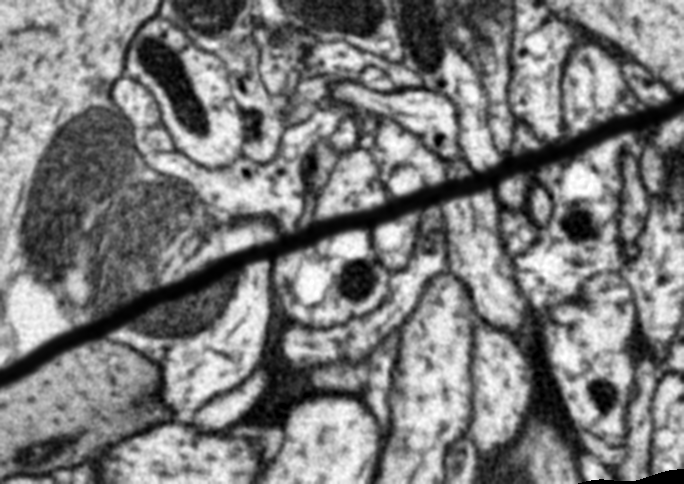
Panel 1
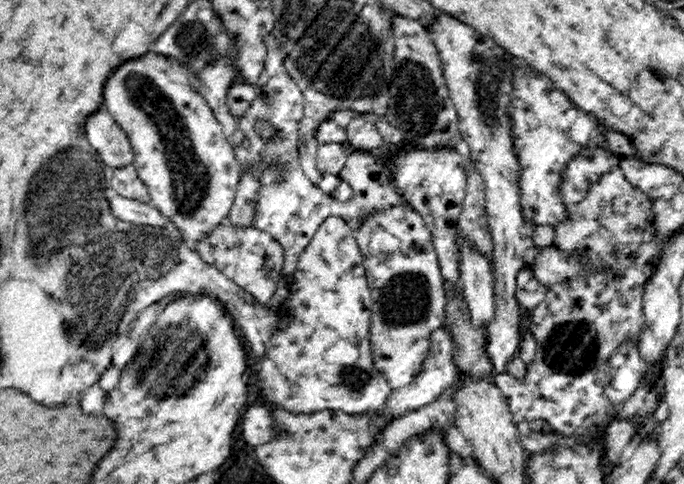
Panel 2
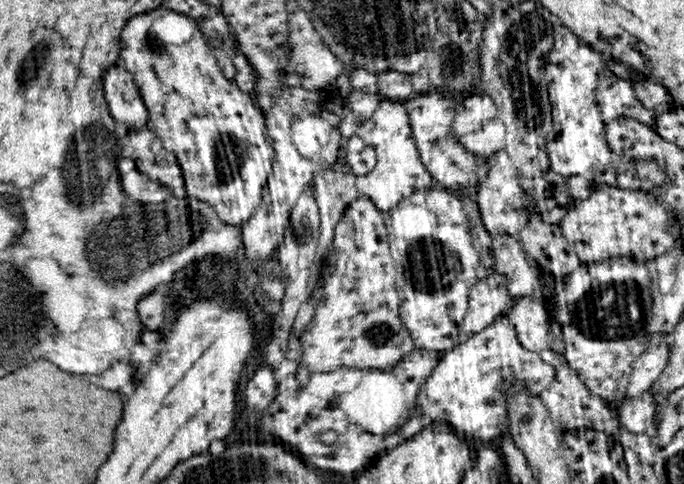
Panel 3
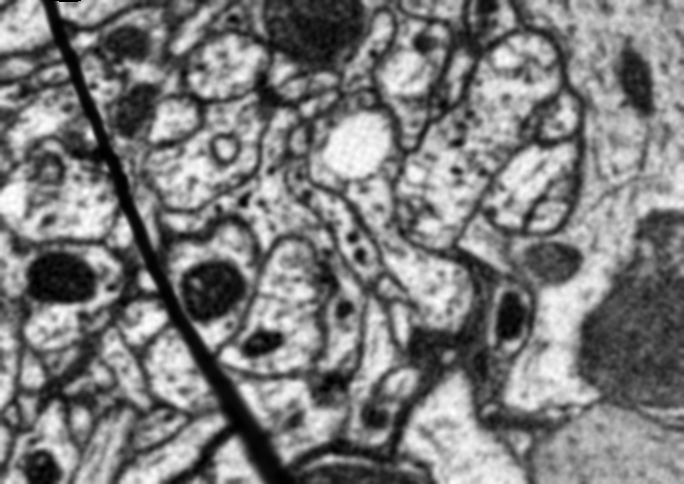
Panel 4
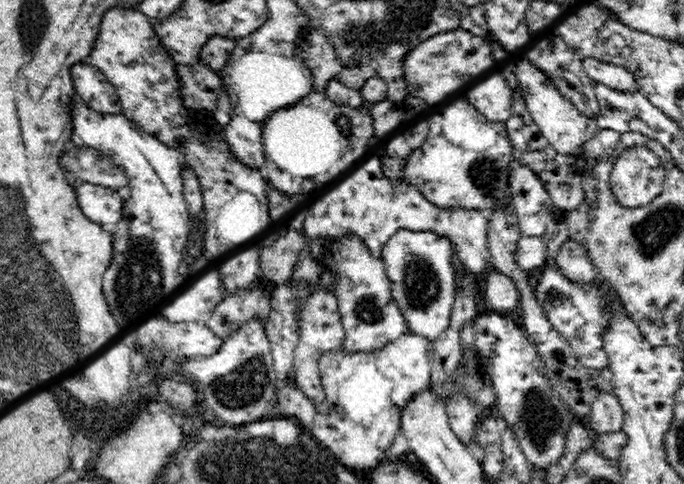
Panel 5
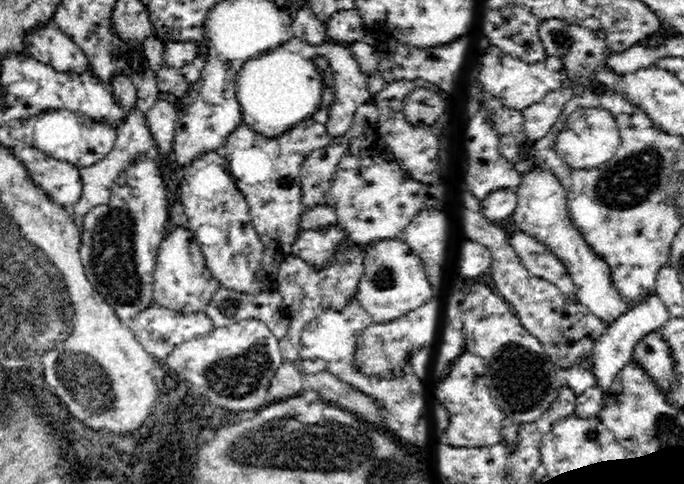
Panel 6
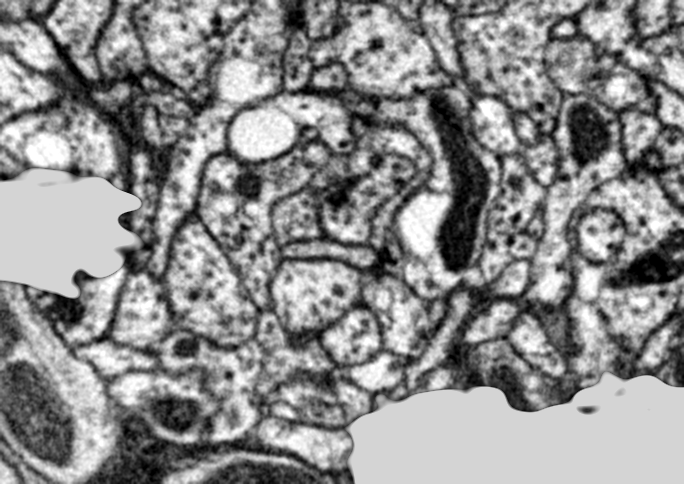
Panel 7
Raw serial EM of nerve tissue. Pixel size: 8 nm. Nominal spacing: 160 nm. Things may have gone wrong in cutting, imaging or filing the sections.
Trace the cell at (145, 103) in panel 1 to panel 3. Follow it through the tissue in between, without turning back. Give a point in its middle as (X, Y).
(121, 95)

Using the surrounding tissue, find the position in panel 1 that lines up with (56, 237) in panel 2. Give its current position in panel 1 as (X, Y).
(69, 197)

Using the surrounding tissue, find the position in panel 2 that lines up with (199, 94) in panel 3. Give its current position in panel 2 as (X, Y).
(170, 129)

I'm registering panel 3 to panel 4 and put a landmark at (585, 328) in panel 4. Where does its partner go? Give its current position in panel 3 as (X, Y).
(59, 299)

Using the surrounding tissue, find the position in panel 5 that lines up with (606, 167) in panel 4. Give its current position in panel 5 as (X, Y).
(67, 144)

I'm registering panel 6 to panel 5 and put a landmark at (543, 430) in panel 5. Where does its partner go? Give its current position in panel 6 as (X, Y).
(532, 379)

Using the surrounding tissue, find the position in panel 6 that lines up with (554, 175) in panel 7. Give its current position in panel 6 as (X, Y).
(524, 94)

